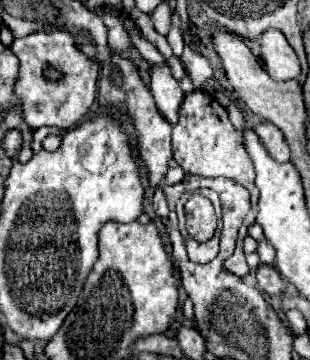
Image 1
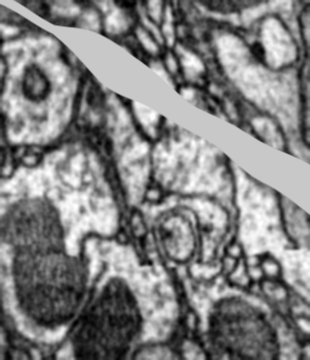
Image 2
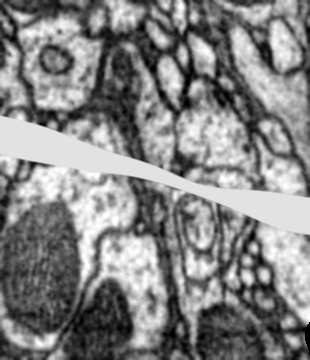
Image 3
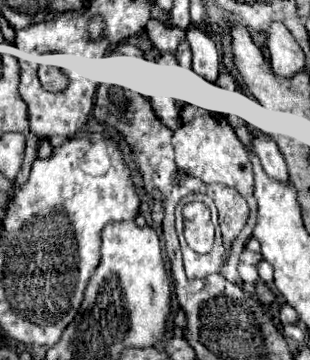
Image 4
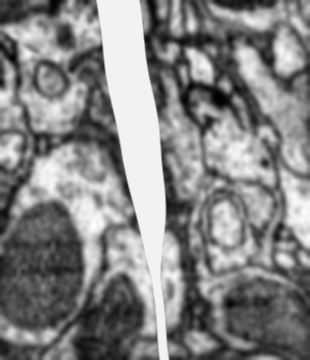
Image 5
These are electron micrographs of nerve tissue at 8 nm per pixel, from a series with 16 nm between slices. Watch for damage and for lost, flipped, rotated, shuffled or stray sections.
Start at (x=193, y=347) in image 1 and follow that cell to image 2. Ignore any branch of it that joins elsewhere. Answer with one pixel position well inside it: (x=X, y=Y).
(x=195, y=355)

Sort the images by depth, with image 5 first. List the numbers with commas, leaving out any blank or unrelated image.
5, 4, 3, 2, 1

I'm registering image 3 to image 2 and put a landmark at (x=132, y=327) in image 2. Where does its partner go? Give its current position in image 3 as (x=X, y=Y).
(x=123, y=333)

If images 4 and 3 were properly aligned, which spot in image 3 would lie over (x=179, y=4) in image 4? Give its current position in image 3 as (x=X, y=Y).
(x=178, y=8)

